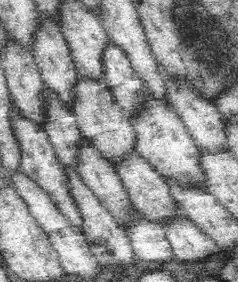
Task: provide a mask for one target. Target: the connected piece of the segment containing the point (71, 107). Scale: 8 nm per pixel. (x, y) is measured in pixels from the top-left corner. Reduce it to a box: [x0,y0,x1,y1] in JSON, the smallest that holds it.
[32,20,80,116]

